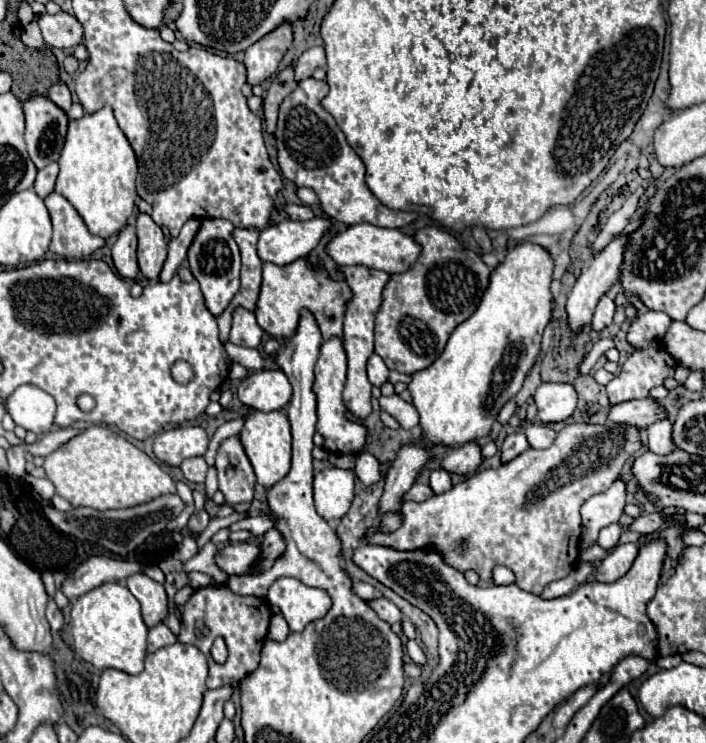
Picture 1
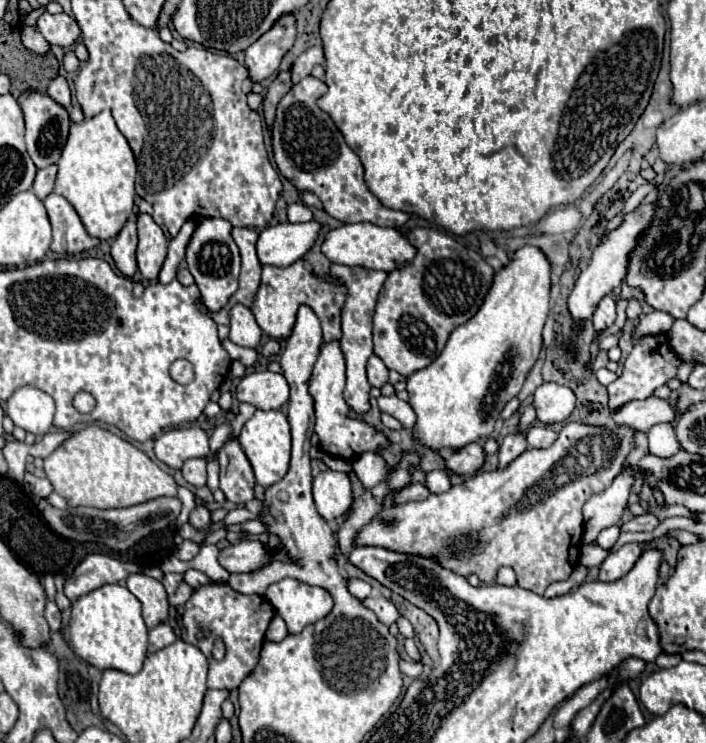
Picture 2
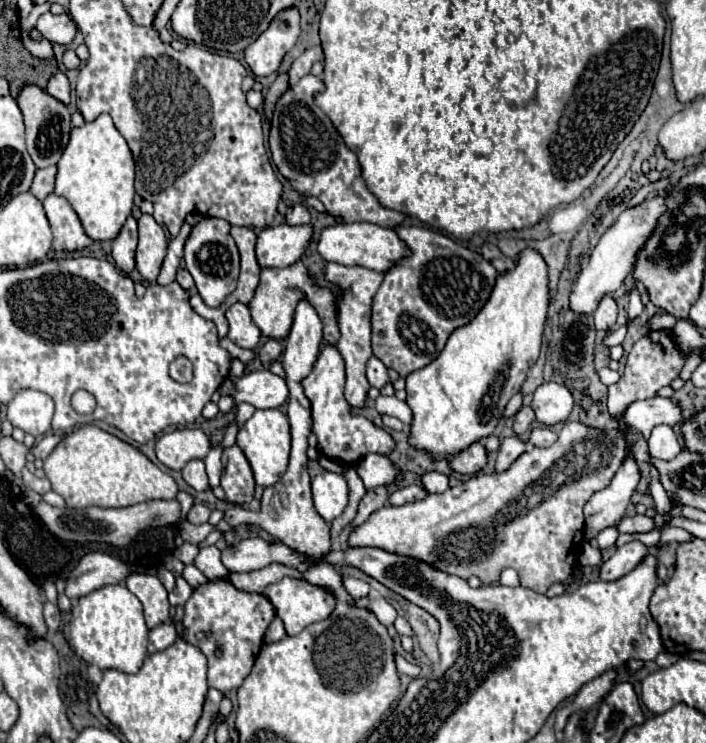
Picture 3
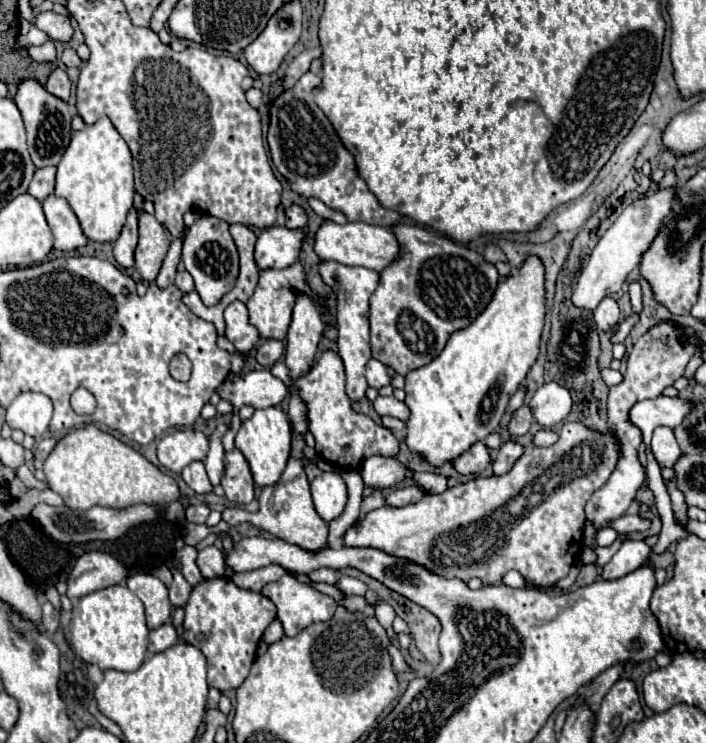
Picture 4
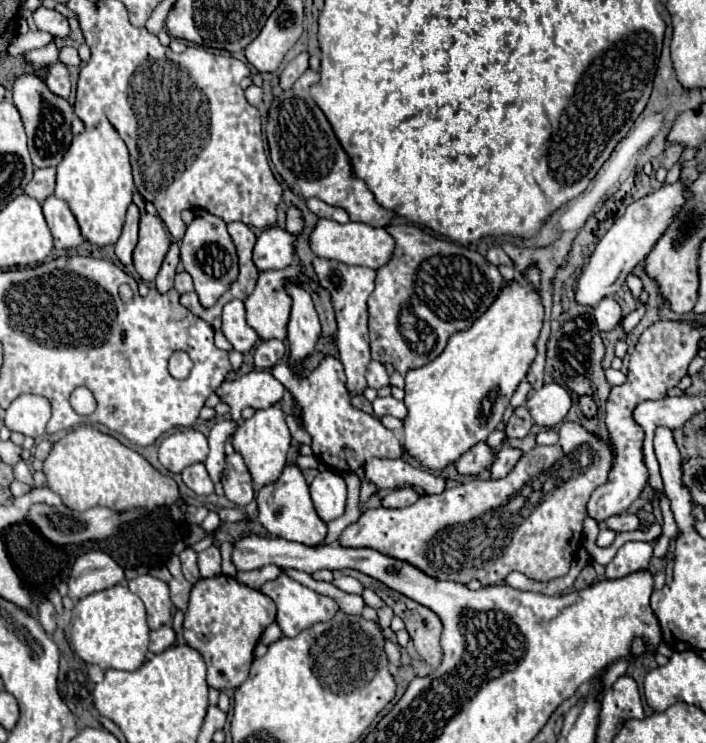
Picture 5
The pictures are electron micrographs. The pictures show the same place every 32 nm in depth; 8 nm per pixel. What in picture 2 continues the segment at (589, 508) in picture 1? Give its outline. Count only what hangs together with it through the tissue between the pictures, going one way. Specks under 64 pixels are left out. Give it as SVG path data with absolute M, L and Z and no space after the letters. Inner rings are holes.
M628 466L620 470L620 474L614 478L614 482L594 494L586 504L584 504L584 542L590 544L596 540L598 532L606 526L614 526L620 522L626 506L628 506L628 496L632 490L632 484L636 480L636 468Z

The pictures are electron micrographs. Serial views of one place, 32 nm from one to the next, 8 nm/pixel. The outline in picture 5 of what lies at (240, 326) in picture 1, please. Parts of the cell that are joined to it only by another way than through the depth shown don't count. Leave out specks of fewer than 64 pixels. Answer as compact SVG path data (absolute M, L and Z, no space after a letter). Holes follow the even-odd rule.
M230 300L224 304L222 332L238 352L248 352L258 342L258 334L246 324L246 310L242 300Z

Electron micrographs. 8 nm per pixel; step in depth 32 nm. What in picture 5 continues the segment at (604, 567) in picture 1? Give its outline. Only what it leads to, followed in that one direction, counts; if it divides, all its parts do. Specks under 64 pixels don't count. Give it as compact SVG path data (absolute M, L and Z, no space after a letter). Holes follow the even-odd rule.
M626 542L606 566L606 578L624 578L632 572L648 570L654 556L652 544L648 542Z

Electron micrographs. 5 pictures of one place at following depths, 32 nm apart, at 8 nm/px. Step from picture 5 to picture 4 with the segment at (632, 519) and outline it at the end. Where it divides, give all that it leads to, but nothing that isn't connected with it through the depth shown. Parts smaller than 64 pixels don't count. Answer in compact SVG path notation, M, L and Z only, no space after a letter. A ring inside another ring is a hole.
M624 514L624 516L616 518L616 520L612 520L608 526L614 528L618 534L628 534L628 532L638 532L638 530L642 532L642 530L650 528L650 520L644 520L640 516L628 516L628 514Z

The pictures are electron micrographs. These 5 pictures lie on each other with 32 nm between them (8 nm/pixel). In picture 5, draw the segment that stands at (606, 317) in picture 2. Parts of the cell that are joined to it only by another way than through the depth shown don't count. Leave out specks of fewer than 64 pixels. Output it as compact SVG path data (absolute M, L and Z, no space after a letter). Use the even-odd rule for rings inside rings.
M602 298L602 302L594 310L594 316L596 316L598 328L604 332L614 330L622 322L622 310L614 298Z

